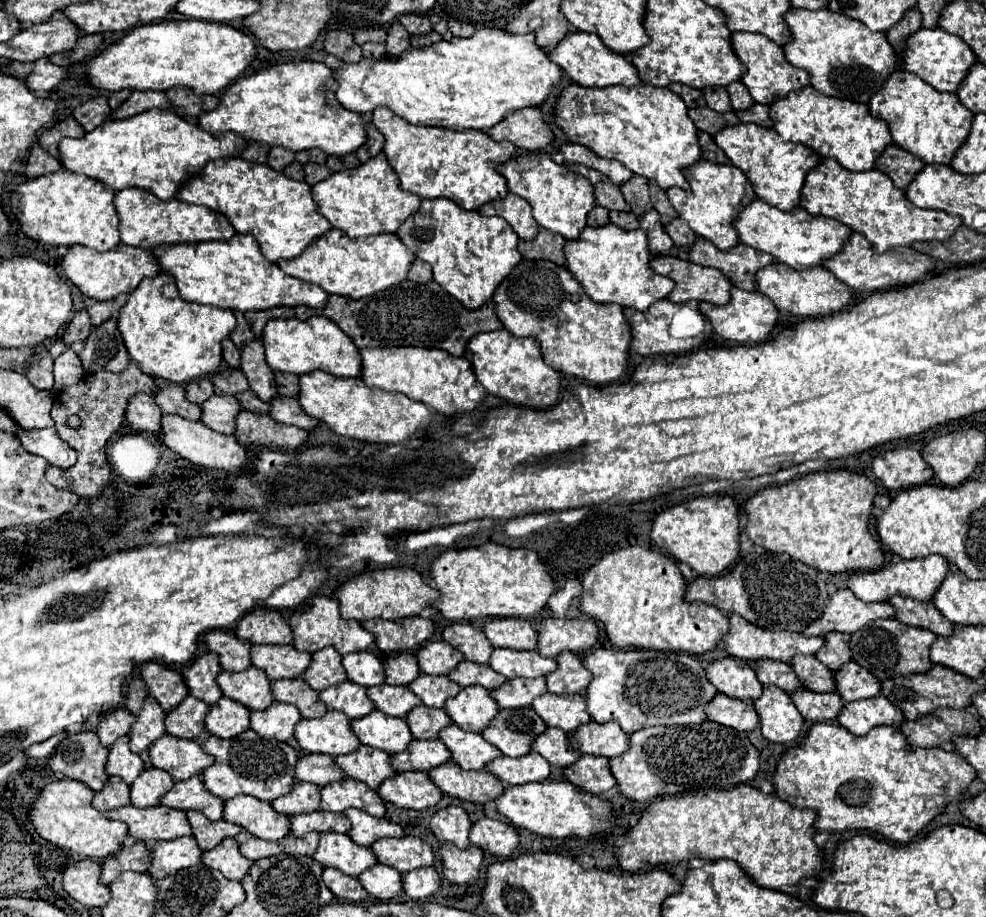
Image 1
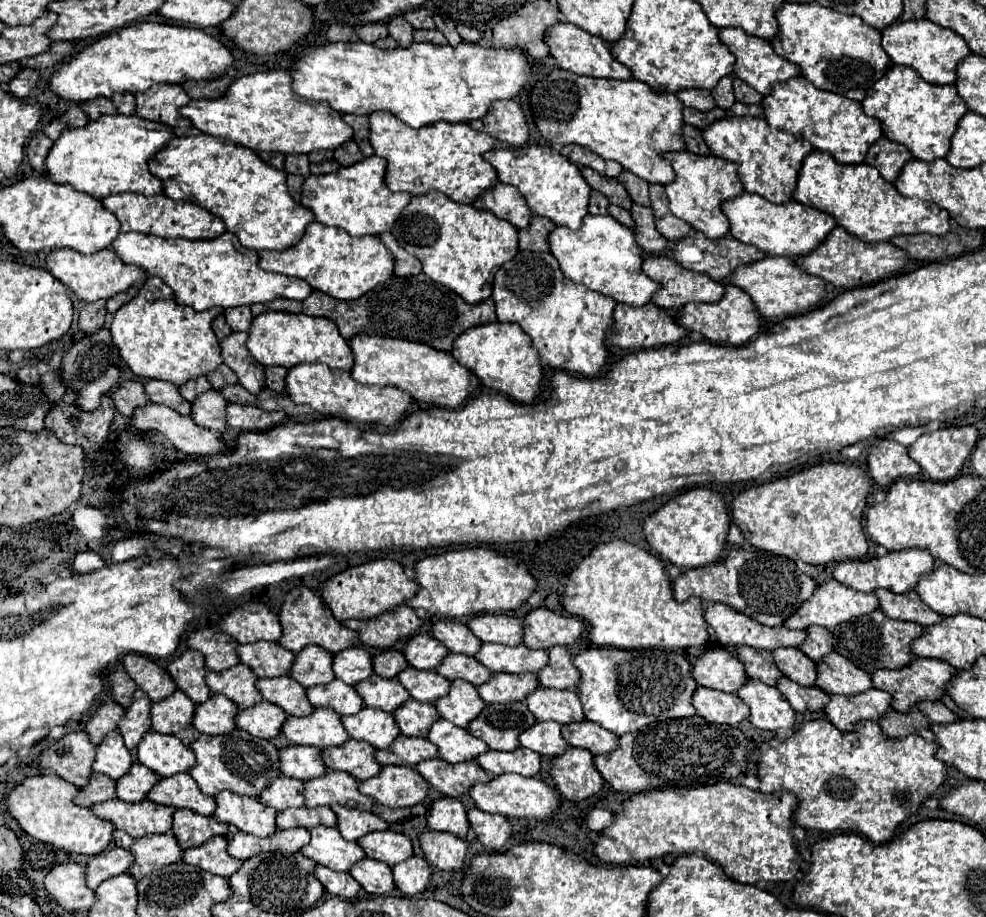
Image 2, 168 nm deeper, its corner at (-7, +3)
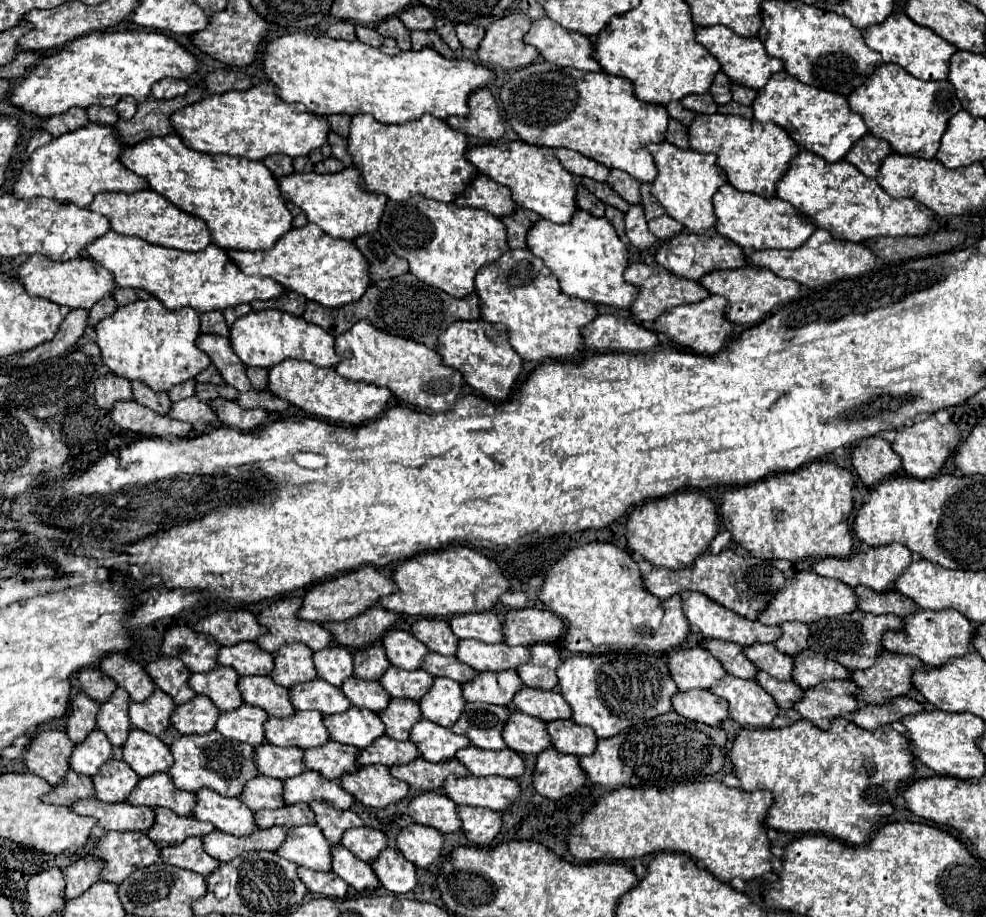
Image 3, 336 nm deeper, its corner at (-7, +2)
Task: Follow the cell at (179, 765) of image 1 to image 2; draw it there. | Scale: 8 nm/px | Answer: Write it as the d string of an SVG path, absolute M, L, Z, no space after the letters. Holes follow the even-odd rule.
M148 732L138 744L138 760L140 764L152 770L170 770L160 772L160 776L174 776L180 772L190 772L196 764L196 756L178 736Z

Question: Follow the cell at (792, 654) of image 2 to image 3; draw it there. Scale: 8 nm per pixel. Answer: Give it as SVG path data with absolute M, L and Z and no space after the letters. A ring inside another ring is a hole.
M756 643L744 647L744 655L762 671L770 673L776 679L792 679L792 657L780 653L770 643Z

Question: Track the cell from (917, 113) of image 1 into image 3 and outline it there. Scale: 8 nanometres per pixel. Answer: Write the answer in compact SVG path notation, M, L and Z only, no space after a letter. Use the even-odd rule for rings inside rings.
M894 63L880 65L868 81L856 87L846 99L850 109L862 115L870 133L888 141L892 151L900 155L914 153L924 159L936 155L950 117L962 109L948 81L920 81Z

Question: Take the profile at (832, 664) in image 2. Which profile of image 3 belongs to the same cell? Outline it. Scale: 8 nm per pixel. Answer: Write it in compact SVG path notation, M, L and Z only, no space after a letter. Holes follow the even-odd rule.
M810 649L792 655L792 659L794 659L792 681L800 685L802 689L818 685L824 679L848 679L850 677L850 671L844 669L840 663L824 659L824 655L812 653Z

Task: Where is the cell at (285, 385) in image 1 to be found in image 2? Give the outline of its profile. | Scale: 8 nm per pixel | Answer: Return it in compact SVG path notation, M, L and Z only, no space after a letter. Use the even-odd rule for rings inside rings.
M272 366L272 368L266 368L266 386L272 388L274 392L280 392L280 394L286 394L286 374L288 370L282 368L282 366Z

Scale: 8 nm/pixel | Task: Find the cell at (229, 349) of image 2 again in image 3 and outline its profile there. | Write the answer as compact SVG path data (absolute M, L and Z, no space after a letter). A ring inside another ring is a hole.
M200 335L196 339L196 347L202 349L212 365L218 369L218 373L224 377L226 385L234 387L236 391L248 391L248 377L244 377L244 363L232 353L230 341L228 337L220 337L220 335Z

